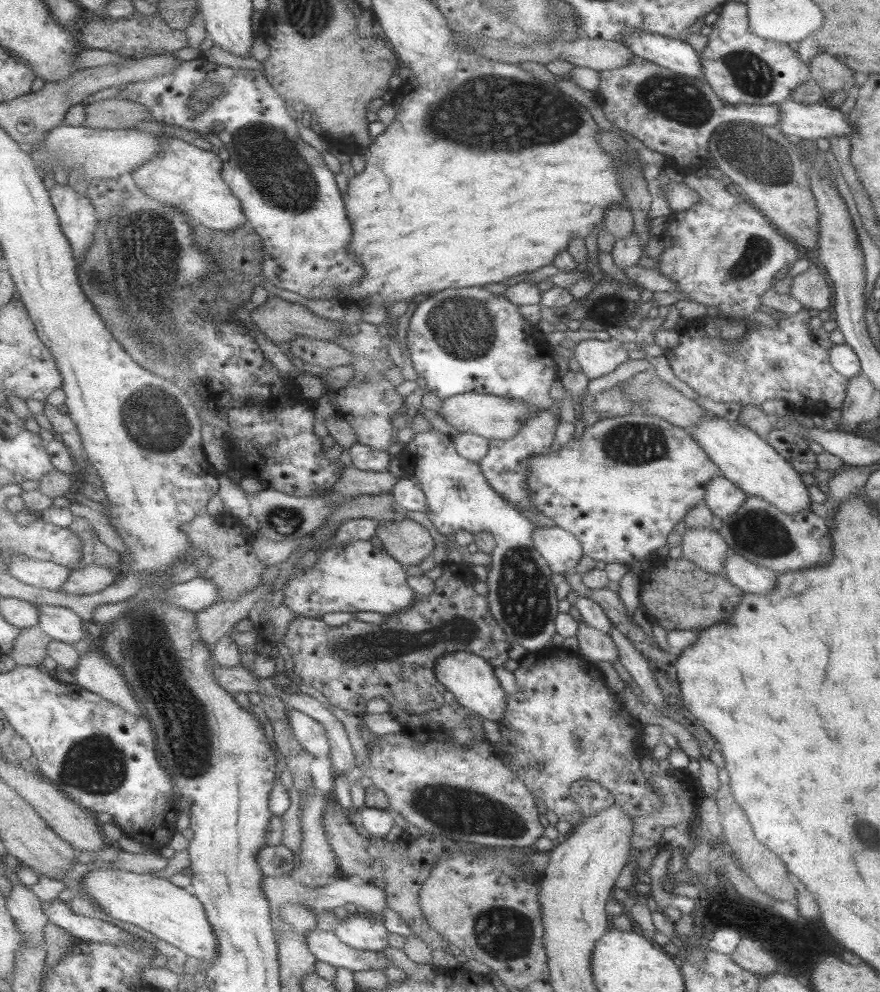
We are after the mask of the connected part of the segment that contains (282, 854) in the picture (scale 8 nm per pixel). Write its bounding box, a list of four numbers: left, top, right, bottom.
[257,843,297,877]

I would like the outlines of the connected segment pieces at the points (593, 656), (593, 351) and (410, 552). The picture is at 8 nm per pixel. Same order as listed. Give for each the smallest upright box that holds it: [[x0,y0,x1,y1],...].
[[576,621,619,665],[574,339,628,379],[376,518,437,566]]

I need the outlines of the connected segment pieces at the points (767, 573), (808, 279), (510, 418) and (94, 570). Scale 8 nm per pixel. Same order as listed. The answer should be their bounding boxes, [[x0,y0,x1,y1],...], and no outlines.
[[723,552,777,594],[789,264,831,310],[438,393,545,439],[60,565,121,595]]

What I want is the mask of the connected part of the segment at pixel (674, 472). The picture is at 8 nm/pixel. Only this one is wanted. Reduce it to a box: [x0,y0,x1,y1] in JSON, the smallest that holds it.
[528,411,721,566]

